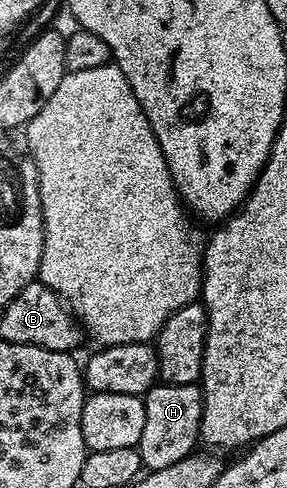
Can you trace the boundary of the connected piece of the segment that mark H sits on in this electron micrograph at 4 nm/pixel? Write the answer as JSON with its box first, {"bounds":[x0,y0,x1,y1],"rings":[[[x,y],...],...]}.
{"bounds":[138,383,202,472],"rings":[[[162,383],[146,392],[144,405],[144,433],[140,433],[138,452],[142,454],[142,465],[147,472],[168,469],[184,457],[188,457],[199,446],[202,433],[202,388],[198,383]]]}

